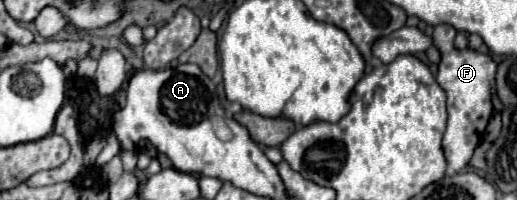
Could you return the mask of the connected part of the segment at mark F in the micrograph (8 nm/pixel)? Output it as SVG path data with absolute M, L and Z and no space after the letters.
M437 25L433 31L433 41L435 47L441 51L443 59L439 63L439 73L437 73L437 83L445 89L447 93L447 129L443 137L443 147L445 147L445 157L447 157L447 175L455 175L463 171L473 155L473 149L477 147L481 135L485 133L487 121L491 119L491 95L495 93L495 71L497 65L489 55L483 55L479 51L457 51L453 47L455 39L455 29L451 25Z

